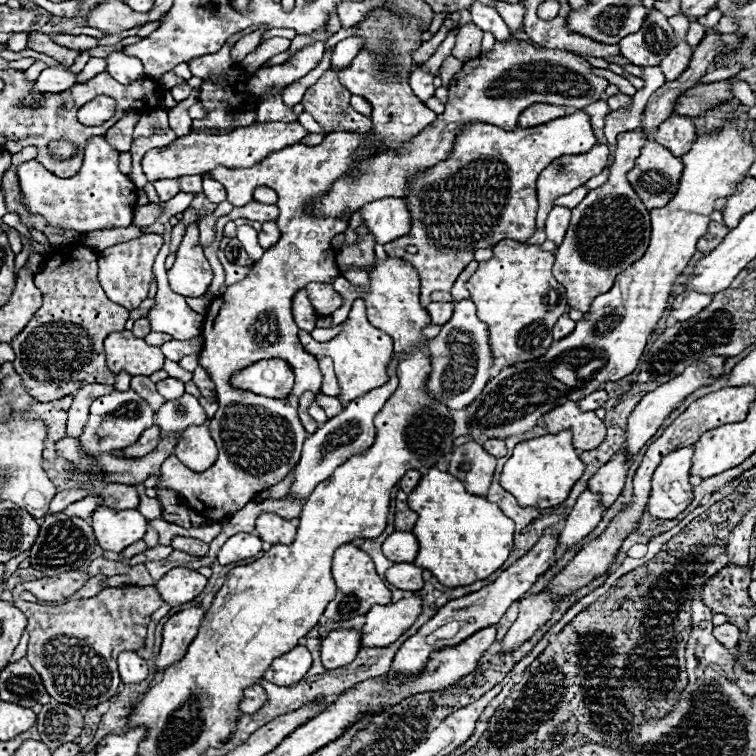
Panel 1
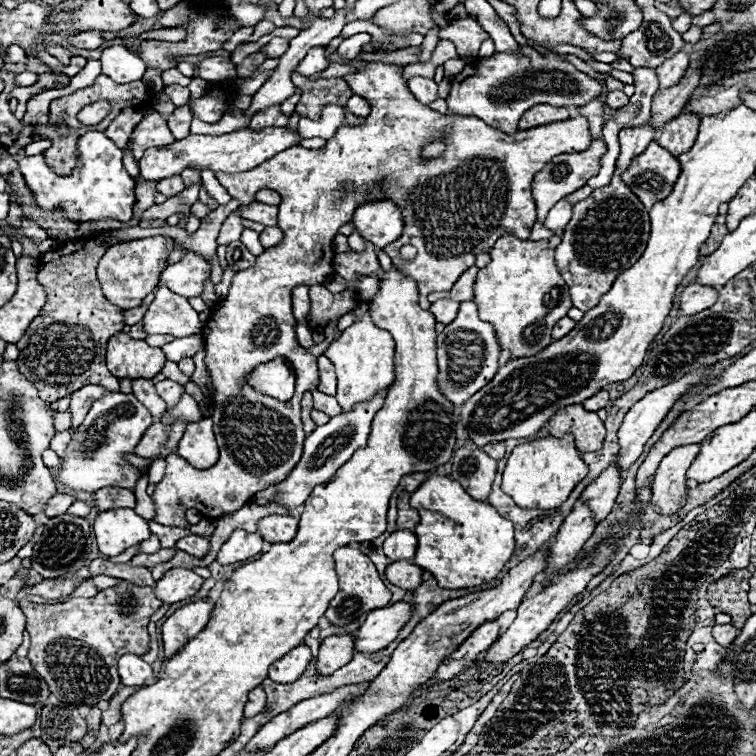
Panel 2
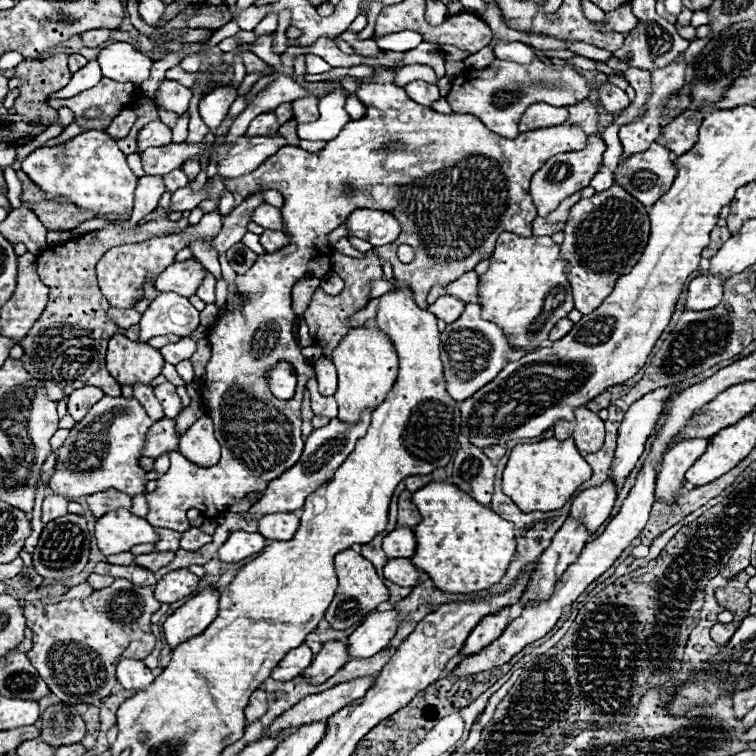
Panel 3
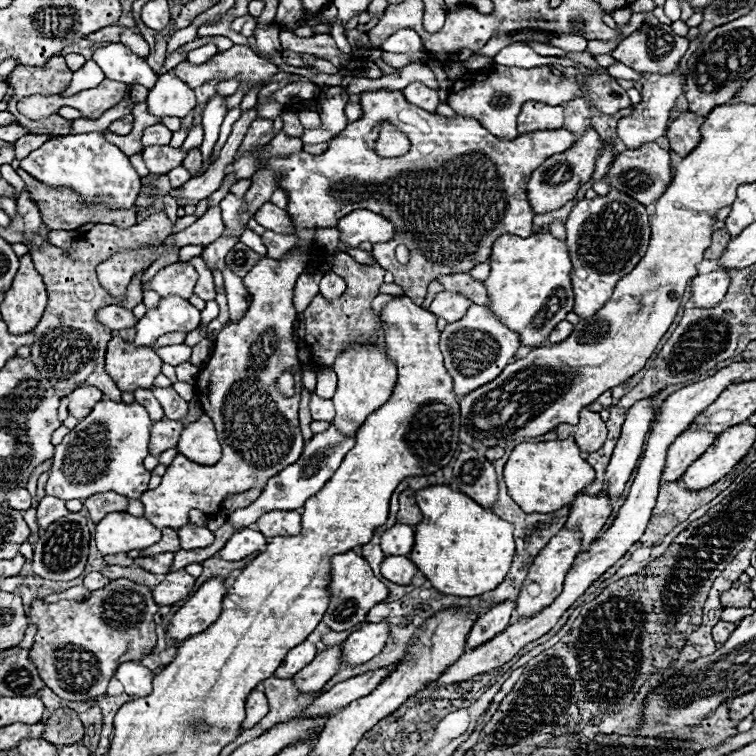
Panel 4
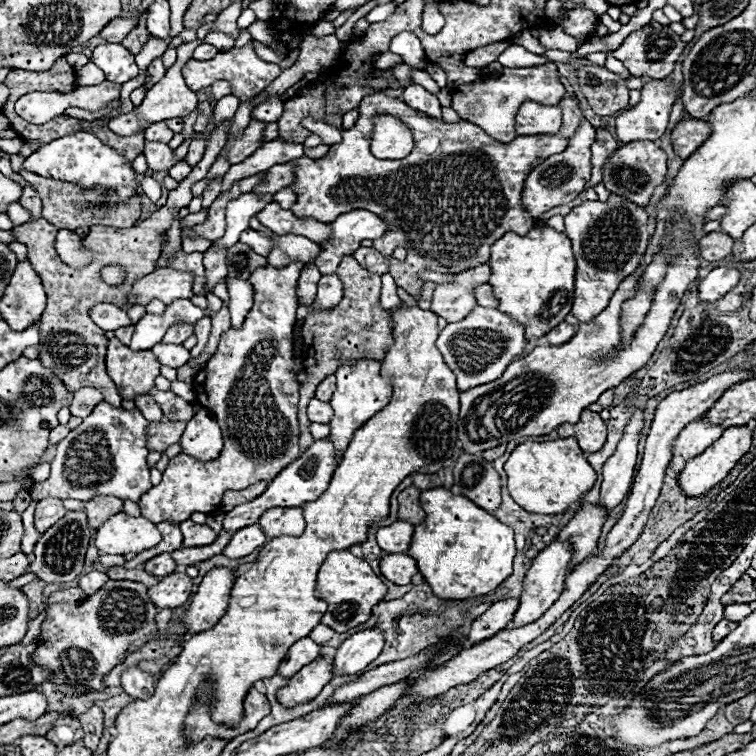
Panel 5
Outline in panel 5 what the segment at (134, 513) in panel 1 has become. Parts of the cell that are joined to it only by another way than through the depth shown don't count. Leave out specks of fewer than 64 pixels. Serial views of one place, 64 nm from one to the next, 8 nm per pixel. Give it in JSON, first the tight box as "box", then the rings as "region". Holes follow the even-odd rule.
{"box":[96,514,160,554],"region":[[[114,514],[96,530],[96,546],[102,554],[128,554],[150,550],[160,542],[160,530],[150,520]]]}

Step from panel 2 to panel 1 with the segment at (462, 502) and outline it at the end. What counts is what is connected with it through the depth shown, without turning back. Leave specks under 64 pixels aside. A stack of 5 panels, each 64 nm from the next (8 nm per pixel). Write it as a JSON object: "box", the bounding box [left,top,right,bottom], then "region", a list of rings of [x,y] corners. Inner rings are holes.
{"box":[408,468,514,588],"region":[[[428,468],[416,490],[410,492],[408,496],[408,508],[418,514],[418,522],[412,528],[412,534],[418,540],[418,556],[414,560],[416,566],[422,566],[424,570],[430,570],[442,586],[448,588],[458,588],[458,586],[468,586],[476,580],[484,580],[490,574],[494,574],[508,558],[512,550],[512,538],[514,538],[514,522],[502,514],[498,504],[486,500],[484,496],[474,496],[466,492],[464,484],[456,478],[452,478],[448,472],[442,472],[438,468]]]}

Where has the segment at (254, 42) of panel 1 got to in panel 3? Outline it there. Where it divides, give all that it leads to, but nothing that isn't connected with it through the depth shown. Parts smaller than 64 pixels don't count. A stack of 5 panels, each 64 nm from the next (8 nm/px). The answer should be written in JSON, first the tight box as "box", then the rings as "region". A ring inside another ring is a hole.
{"box":[253,13,278,36],"region":[[[268,13],[262,21],[255,27],[253,32],[256,36],[270,34],[276,31],[278,26],[278,14]]]}

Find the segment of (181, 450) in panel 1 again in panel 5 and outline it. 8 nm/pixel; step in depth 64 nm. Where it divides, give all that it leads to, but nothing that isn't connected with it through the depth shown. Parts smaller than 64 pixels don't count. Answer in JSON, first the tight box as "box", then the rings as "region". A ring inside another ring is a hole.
{"box":[180,408,222,462],"region":[[[202,408],[188,424],[180,440],[182,452],[200,460],[200,462],[210,462],[218,458],[222,452],[222,432],[218,422],[210,416],[206,408]]]}

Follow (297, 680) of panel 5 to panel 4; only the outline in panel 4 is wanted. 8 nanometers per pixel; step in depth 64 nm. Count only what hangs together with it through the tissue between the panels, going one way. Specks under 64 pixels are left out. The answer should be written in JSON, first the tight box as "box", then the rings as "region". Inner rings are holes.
{"box":[294,646,342,692],"region":[[[330,646],[316,654],[316,658],[302,668],[294,682],[302,692],[320,692],[320,688],[342,668],[342,648]]]}

